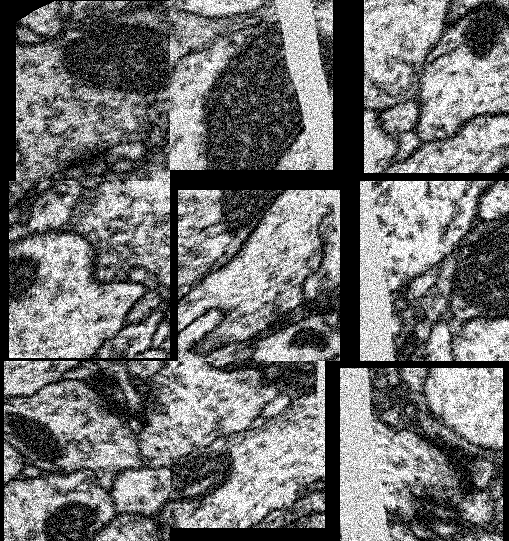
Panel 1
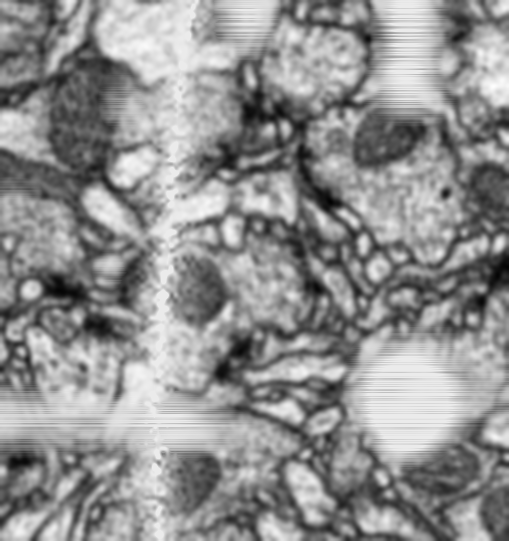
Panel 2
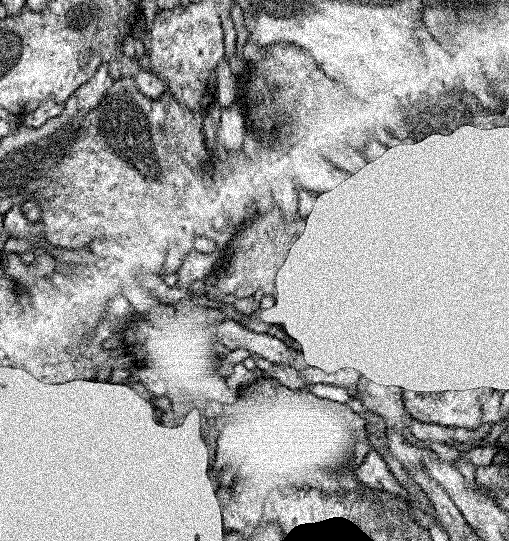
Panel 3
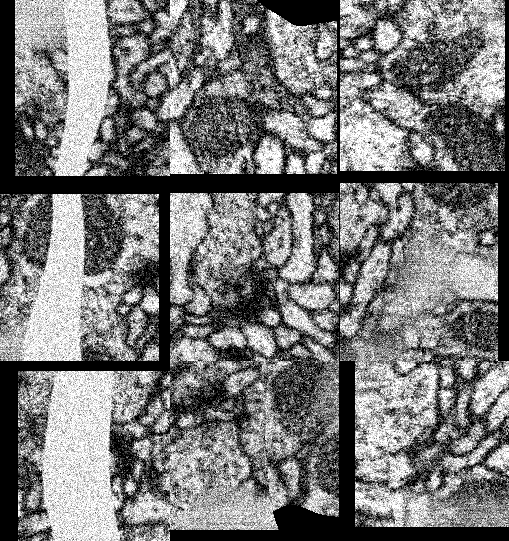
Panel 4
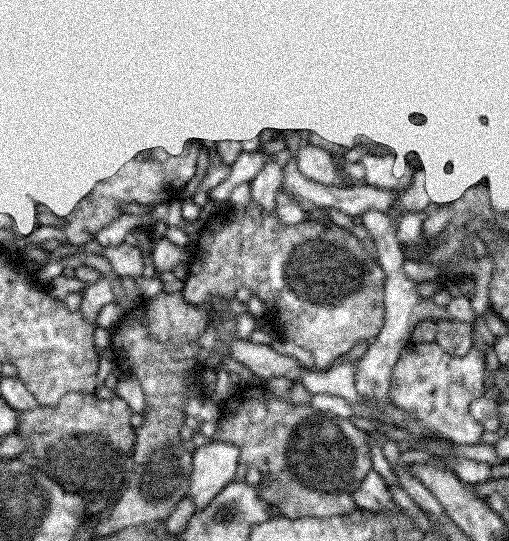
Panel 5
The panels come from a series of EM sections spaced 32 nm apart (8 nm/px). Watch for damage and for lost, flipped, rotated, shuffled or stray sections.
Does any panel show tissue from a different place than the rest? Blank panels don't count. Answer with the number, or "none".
1

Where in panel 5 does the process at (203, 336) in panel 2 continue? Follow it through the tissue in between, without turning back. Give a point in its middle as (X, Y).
(323, 290)

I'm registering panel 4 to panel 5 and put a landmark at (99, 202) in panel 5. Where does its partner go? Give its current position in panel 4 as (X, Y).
(38, 82)

